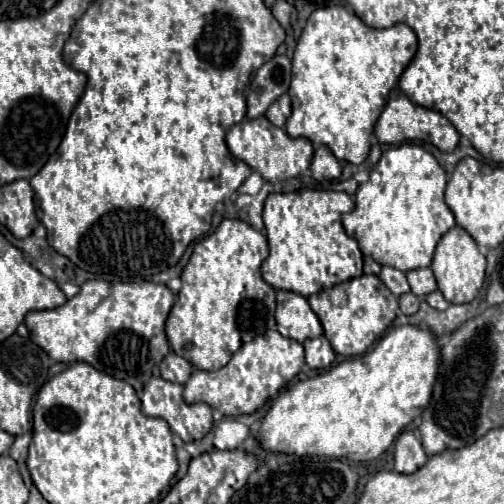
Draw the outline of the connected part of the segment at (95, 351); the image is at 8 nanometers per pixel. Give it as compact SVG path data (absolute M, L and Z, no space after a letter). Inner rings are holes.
M86 281L80 293L68 299L62 307L50 311L30 311L26 327L32 341L42 347L54 361L74 363L86 361L94 369L130 383L142 393L144 379L160 365L170 351L164 325L174 305L174 293L160 283L108 283Z

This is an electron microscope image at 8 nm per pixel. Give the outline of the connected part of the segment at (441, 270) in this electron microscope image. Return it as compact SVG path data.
M452 227L436 245L434 259L432 259L432 271L436 267L436 283L446 301L450 303L470 303L478 291L482 289L484 275L486 275L486 257L478 251L476 241L462 229L462 227Z

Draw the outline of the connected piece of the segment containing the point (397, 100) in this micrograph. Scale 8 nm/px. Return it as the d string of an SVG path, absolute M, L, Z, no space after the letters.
M394 87L390 91L388 103L386 103L376 127L374 127L374 133L380 139L380 143L386 143L386 145L398 145L404 141L426 141L426 143L432 143L434 147L438 147L440 151L454 151L458 141L460 141L456 127L448 119L444 119L444 115L412 103L400 91L400 87Z

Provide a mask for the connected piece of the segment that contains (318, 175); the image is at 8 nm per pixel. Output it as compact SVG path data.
M318 147L314 151L314 159L310 165L312 177L316 181L324 181L324 179L336 179L340 177L340 161L332 155L332 151L328 151L328 147Z

